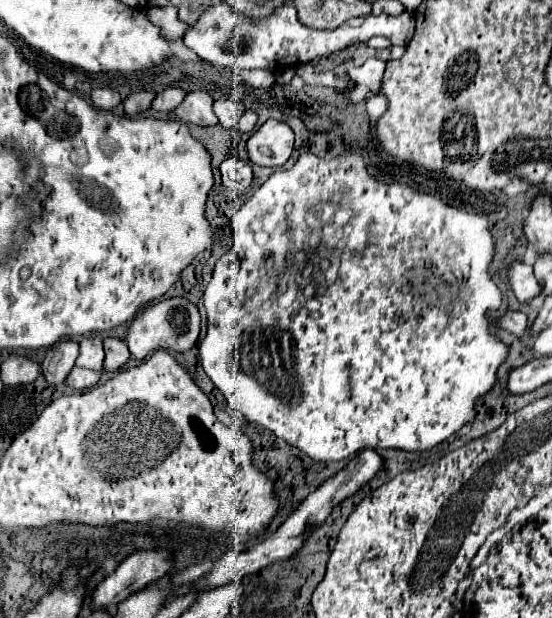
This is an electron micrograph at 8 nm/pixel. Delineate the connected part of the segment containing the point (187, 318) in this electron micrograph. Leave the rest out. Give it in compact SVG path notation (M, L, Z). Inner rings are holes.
M171 297L163 301L155 301L149 307L145 307L129 325L127 329L127 347L131 351L131 357L143 361L147 359L153 351L167 349L175 353L189 351L197 337L199 337L199 325L201 325L201 315L199 309L185 297Z

